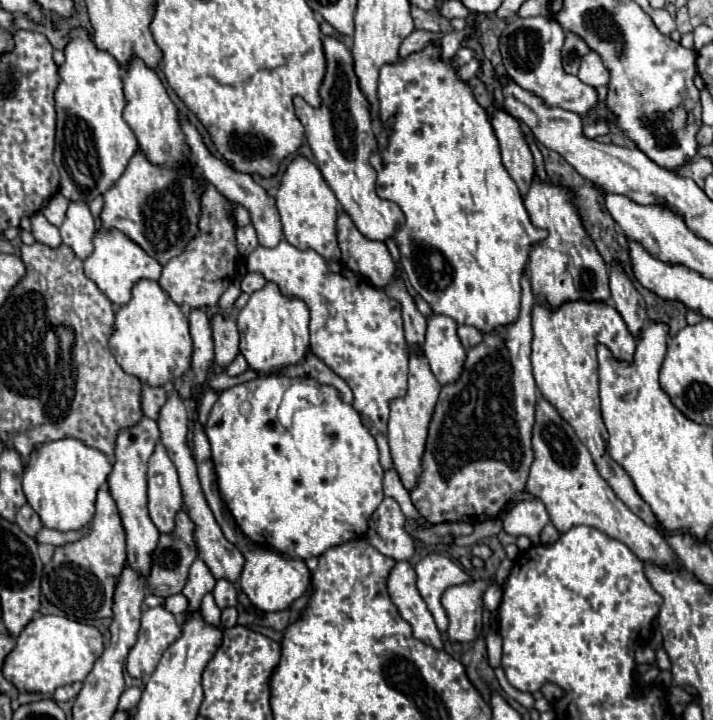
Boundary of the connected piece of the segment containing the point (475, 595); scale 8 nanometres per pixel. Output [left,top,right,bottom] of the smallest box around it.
[442,578,494,642]

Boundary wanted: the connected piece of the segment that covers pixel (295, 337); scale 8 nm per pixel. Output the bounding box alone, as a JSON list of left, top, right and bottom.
[236,282,308,376]

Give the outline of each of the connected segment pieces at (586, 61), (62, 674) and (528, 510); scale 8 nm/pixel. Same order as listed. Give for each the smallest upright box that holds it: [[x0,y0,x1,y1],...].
[[578,52,608,88],[4,616,104,694],[502,498,550,544]]

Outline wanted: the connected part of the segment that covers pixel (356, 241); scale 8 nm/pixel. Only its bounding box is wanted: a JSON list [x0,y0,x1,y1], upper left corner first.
[338,212,396,288]

